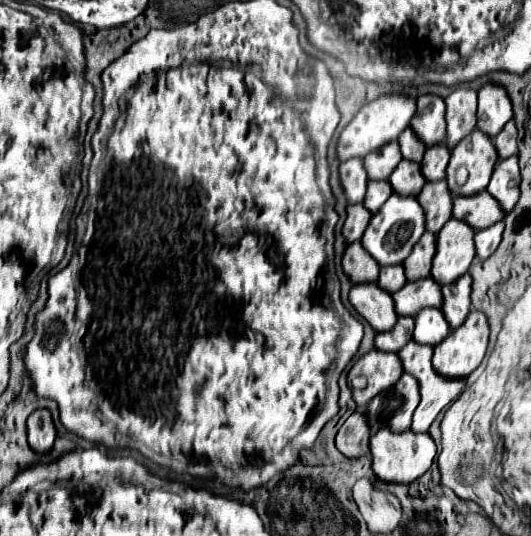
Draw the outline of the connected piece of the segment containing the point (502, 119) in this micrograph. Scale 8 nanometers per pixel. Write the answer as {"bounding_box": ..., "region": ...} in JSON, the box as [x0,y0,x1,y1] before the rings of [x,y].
{"bounding_box":[476,84,512,138],"region":[[[486,84],[478,92],[478,124],[476,128],[494,138],[504,124],[512,120],[512,104],[504,88]]]}

